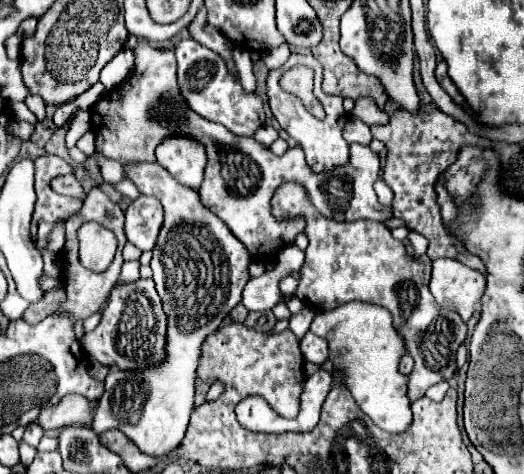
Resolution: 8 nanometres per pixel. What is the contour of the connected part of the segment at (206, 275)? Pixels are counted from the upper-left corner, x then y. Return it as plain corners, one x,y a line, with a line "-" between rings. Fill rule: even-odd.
132,163
126,165
126,173
142,195
152,195
164,205
164,227
154,247
150,267
168,317
166,345
160,363
134,371
110,369
92,429
98,435
108,429
118,429
132,439
142,453
164,457
184,439
194,411
196,369
200,365
202,343
240,303
242,289
250,279
248,267
254,257
232,231
200,203
198,191
180,185
162,165

